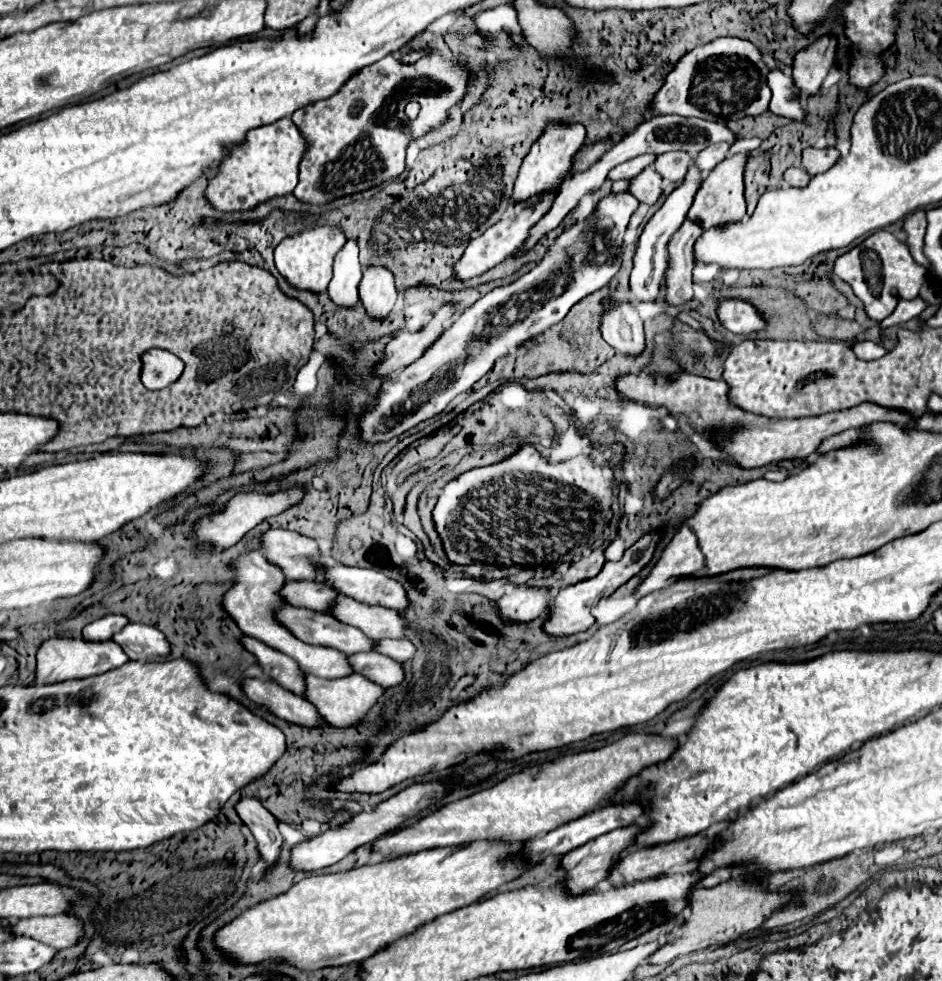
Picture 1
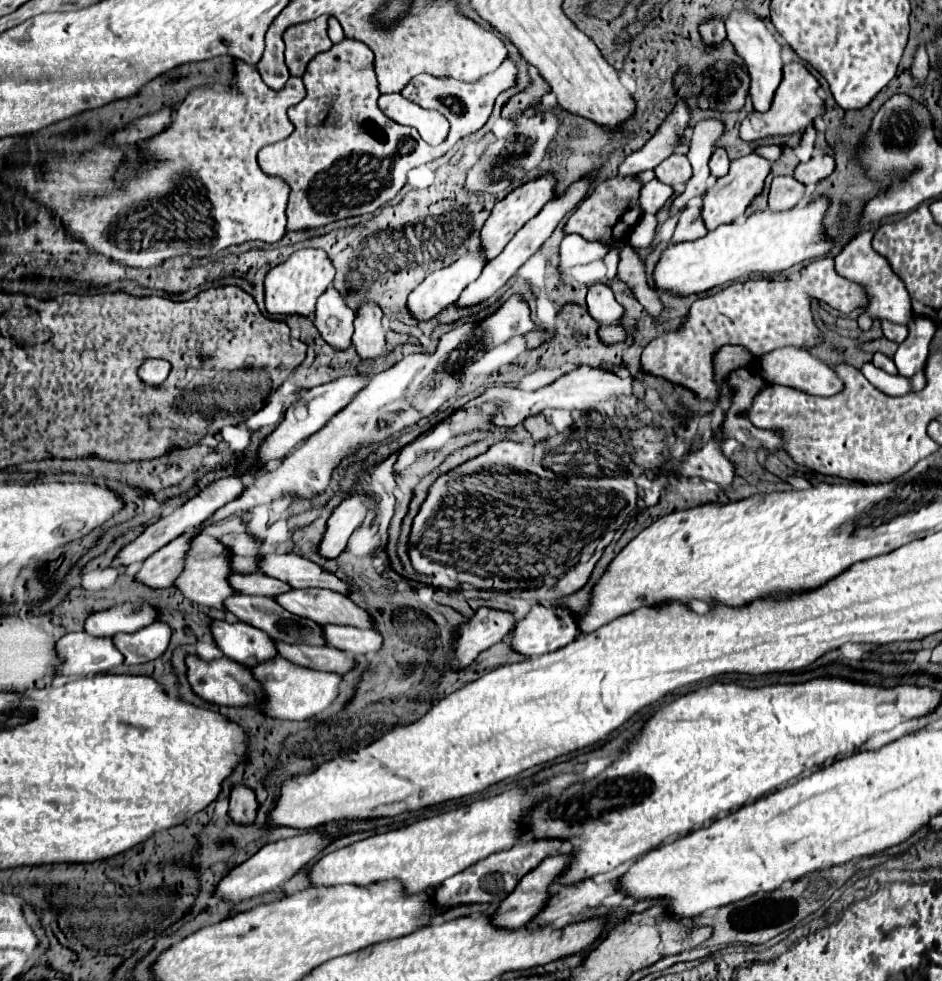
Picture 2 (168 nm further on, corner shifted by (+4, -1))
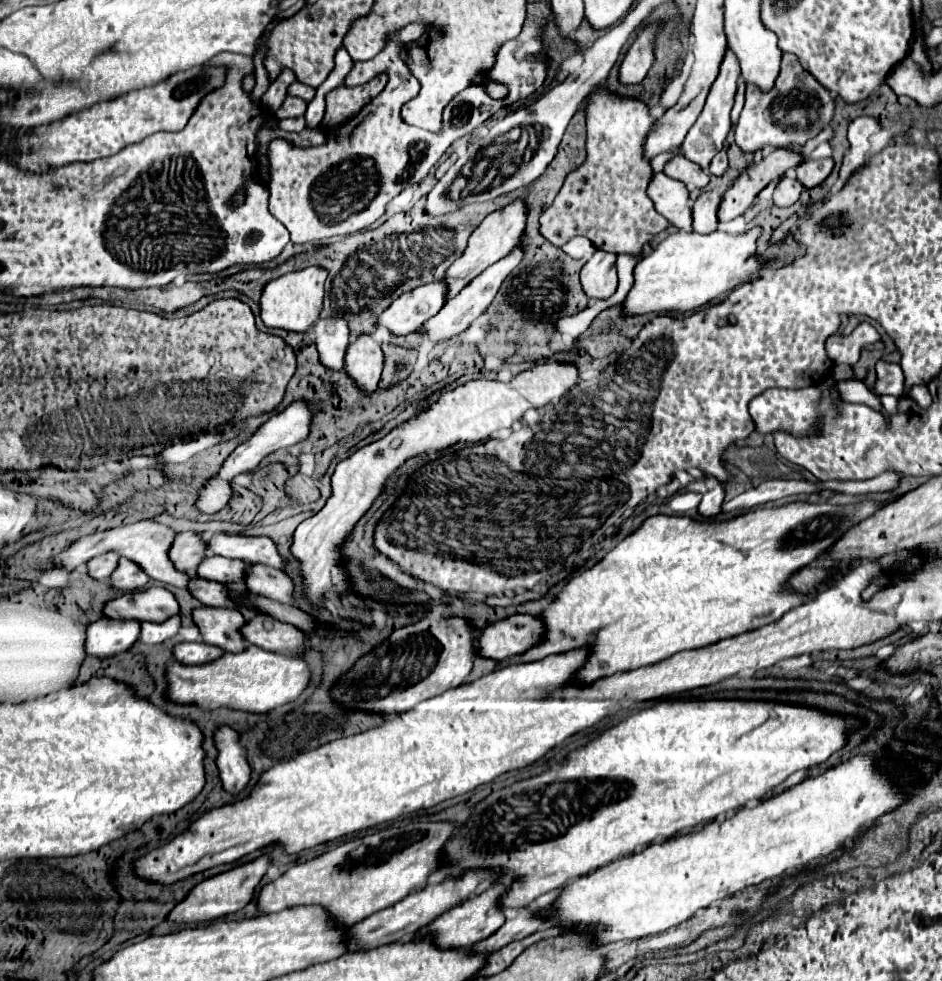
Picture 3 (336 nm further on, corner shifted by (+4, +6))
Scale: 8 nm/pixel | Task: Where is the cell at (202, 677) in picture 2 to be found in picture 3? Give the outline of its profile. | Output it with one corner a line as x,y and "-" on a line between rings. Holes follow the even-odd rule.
178,643
174,647
174,657
182,665
202,665
202,663
216,661
222,655
224,655
222,649
216,649
206,643

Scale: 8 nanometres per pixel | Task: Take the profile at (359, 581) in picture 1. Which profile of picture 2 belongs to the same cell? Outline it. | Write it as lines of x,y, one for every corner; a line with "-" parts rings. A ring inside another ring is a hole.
264,554
258,560
258,568
262,574
282,580
292,588
328,588
340,594
350,592
346,582
324,572
298,554

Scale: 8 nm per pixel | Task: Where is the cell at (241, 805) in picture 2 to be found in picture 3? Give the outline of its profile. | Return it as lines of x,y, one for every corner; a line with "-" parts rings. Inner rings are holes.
220,727
216,731
216,745
218,745
218,769
224,789
230,795
238,795
250,781
250,765
244,757
244,749
240,745
240,737
230,727

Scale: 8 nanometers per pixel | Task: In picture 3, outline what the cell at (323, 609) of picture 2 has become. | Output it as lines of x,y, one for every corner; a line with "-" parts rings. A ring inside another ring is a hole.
252,565
248,569
246,587
256,595
262,595
270,601
278,601
282,605
292,605
294,585
292,579
278,569
268,569
266,565

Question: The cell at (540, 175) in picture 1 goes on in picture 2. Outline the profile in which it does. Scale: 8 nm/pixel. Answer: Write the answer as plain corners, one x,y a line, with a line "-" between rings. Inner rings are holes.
548,174
548,176
542,176
542,178
534,180
534,182
522,184
520,188
512,190
504,200
500,200
500,202
494,206
490,218
486,220
486,224
482,226
482,232
480,232
480,246
482,246
482,250
484,250
486,262
494,260
494,258
504,250
504,246
512,240
512,236
514,236
530,218
534,218
534,216
542,210
542,206
552,198
552,194
554,194
554,178

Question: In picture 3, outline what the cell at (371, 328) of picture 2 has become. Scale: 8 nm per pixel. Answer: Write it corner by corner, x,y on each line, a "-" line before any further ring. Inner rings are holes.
368,333
358,335
356,341
352,341
346,349
346,363
344,363
346,371
352,379
358,381
358,385
366,393
372,393
378,387
382,363
384,363
382,347

